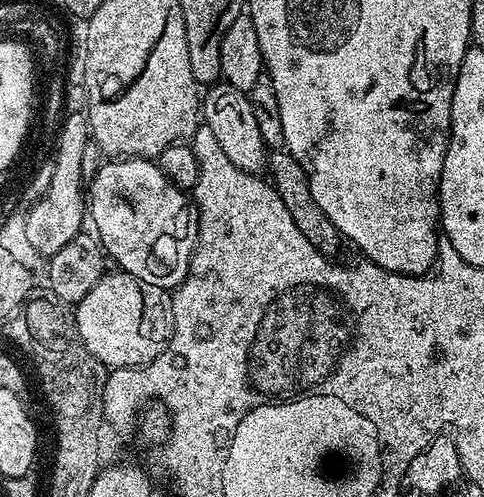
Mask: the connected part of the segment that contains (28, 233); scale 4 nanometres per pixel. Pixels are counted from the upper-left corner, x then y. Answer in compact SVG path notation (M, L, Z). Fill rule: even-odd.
M83 110L76 111L63 116L59 124L60 140L56 143L54 152L54 175L50 180L50 187L43 189L42 194L28 207L28 216L24 219L24 239L43 257L51 257L62 249L74 237L81 234L83 223L86 223L86 180L82 177L82 149L90 142L90 132L88 129L88 117Z

